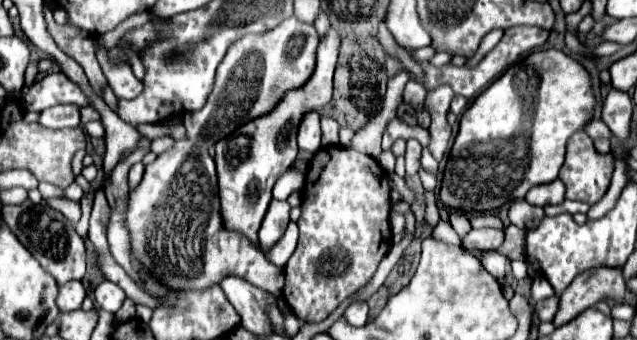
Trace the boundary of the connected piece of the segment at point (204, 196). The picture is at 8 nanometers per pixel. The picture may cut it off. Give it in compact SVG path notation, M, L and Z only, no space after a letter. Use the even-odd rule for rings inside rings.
M296 17L282 21L276 29L266 31L262 35L246 35L236 41L226 53L224 61L218 67L216 83L210 93L208 103L194 113L184 115L184 127L188 133L186 141L176 141L176 147L158 155L158 159L146 165L142 181L130 189L128 209L126 209L126 227L130 233L130 251L134 259L140 263L142 271L148 271L150 277L158 279L170 291L204 291L212 285L218 285L226 277L240 277L264 291L274 295L282 295L284 275L282 269L272 265L260 249L252 243L246 243L242 235L230 233L222 227L220 203L218 203L218 181L216 167L210 155L202 155L208 151L208 141L218 141L232 133L240 123L252 121L260 115L270 113L286 91L302 87L316 67L316 49L318 49L318 33L312 25L300 23Z

